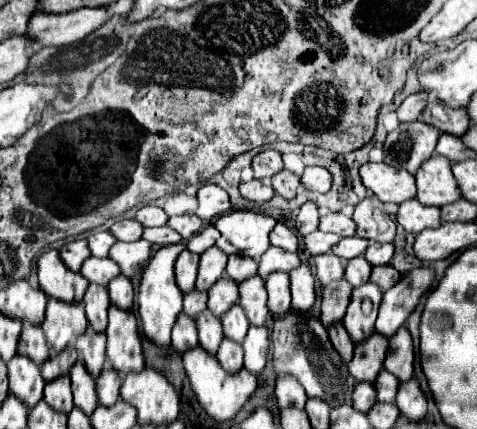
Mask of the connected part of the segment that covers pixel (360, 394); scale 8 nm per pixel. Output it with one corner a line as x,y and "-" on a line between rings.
358,383
354,387
350,403
352,403
352,407
356,407
356,411
368,413
368,409
376,403
376,389
374,389
374,385
372,383

